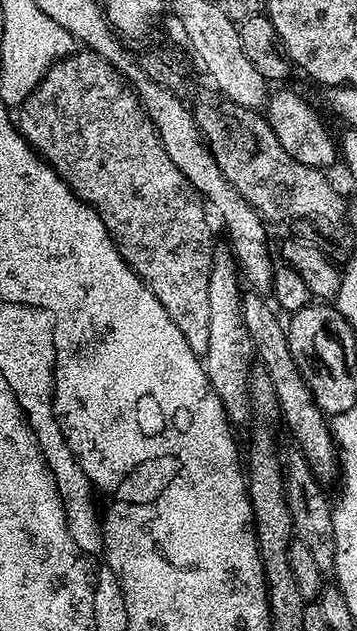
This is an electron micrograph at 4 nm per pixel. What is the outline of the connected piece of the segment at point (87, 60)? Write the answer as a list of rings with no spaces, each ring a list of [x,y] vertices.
[[[78,51],[62,61],[54,61],[25,101],[23,112],[25,118],[19,121],[22,137],[36,149],[37,156],[60,173],[74,193],[101,216],[121,257],[137,272],[155,299],[163,303],[175,327],[183,331],[187,347],[204,355],[210,333],[207,283],[215,248],[213,233],[205,222],[207,205],[195,187],[187,183],[183,171],[167,159],[157,128],[145,114],[137,94],[107,59],[98,53]]]

